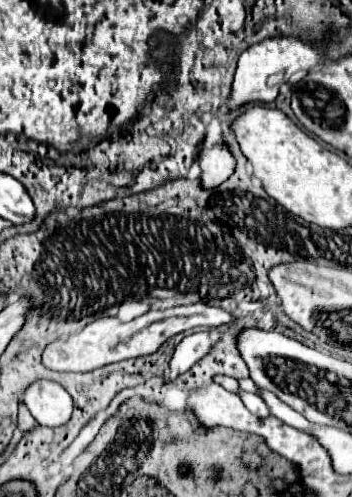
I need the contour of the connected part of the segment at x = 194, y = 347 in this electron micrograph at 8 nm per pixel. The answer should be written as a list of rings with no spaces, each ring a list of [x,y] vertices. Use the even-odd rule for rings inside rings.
[[[196,332],[186,336],[178,346],[176,352],[170,360],[170,372],[168,372],[168,380],[174,380],[178,374],[184,374],[186,370],[190,370],[202,356],[206,356],[212,348],[212,342],[208,338],[208,332]]]

